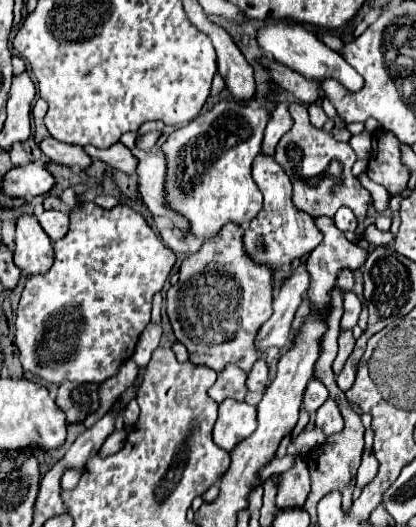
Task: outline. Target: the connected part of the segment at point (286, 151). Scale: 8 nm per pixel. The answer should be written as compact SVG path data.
M289 104L289 114L293 118L293 128L281 136L275 150L275 160L283 164L283 170L289 174L293 182L295 206L311 216L329 216L329 218L333 218L341 206L347 206L353 210L357 222L363 222L371 194L359 184L357 176L351 174L351 166L357 160L353 148L345 142L335 140L333 134L313 128L305 104Z

